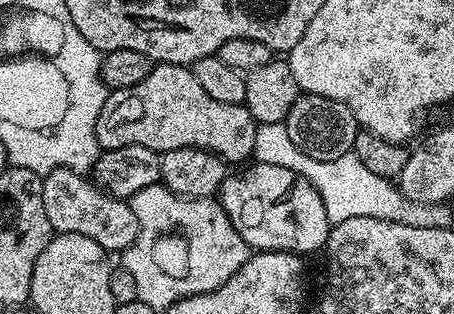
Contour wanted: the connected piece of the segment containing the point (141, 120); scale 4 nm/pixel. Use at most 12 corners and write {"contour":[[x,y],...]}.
{"contour":[[155,64],[101,106],[103,150],[204,148],[252,159],[246,104]]}

